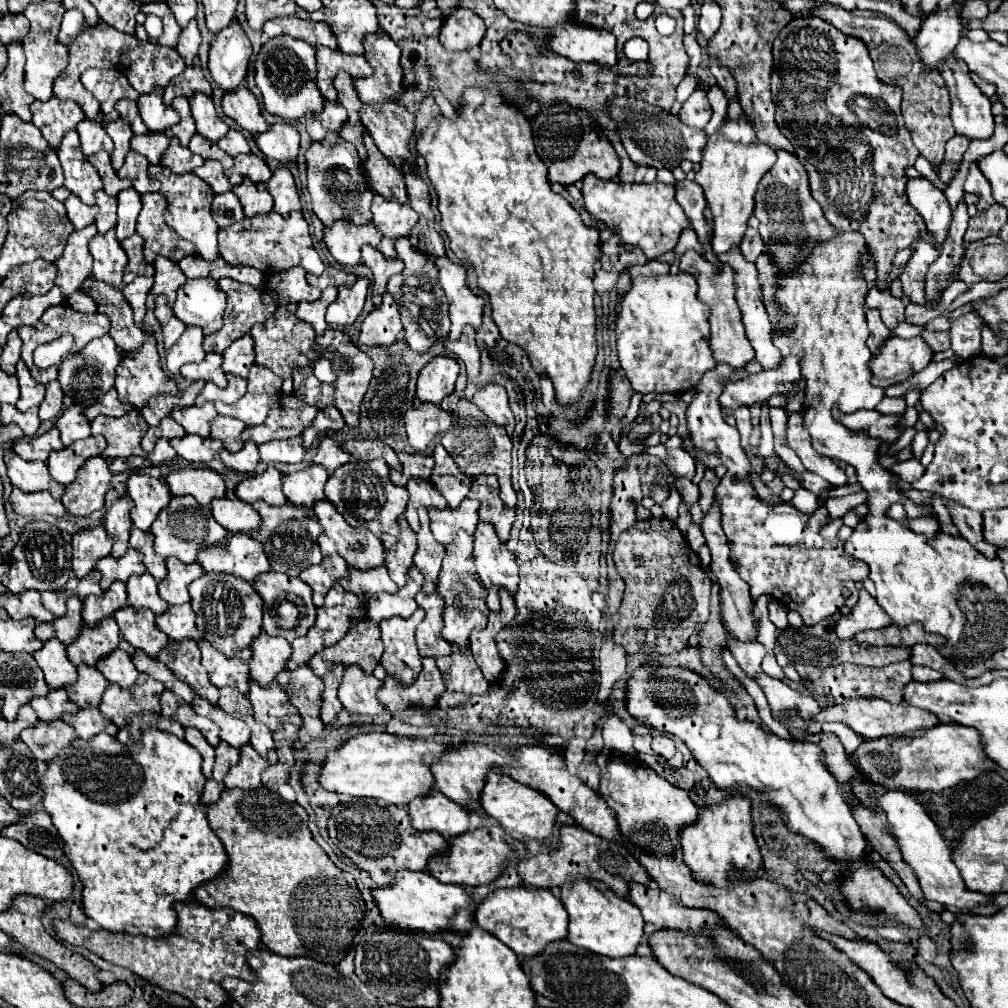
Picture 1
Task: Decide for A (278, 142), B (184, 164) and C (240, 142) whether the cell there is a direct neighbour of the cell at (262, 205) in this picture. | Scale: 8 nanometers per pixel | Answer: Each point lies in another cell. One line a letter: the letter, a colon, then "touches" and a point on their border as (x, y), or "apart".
A: apart
B: apart
C: apart

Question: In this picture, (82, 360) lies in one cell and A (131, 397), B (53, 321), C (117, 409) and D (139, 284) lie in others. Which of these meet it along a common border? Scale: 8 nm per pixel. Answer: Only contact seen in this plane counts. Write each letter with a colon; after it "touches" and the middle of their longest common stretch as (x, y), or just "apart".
A: touches (116, 369)
B: touches (96, 339)
C: touches (98, 398)
D: apart

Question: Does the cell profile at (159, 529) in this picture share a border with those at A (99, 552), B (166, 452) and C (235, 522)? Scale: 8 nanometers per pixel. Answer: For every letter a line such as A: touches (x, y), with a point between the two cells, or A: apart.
A: apart
B: apart
C: touches (218, 521)

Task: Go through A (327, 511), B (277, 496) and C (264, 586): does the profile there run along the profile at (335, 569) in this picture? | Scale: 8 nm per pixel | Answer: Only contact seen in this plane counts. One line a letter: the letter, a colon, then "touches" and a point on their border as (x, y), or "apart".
A: touches (338, 556)
B: apart
C: touches (311, 590)

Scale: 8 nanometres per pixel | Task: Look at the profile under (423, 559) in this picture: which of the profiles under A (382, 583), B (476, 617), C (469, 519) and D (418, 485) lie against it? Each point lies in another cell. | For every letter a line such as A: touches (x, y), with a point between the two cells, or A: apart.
A: apart
B: touches (441, 567)
C: touches (432, 531)
D: touches (418, 517)

